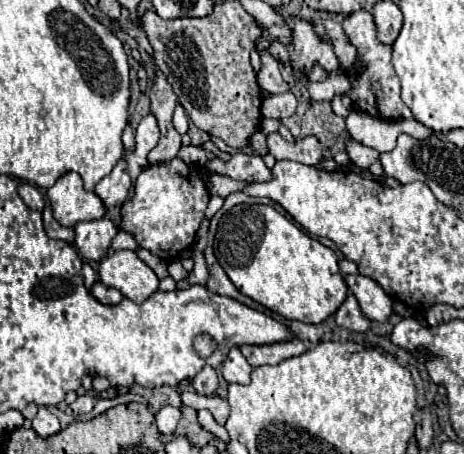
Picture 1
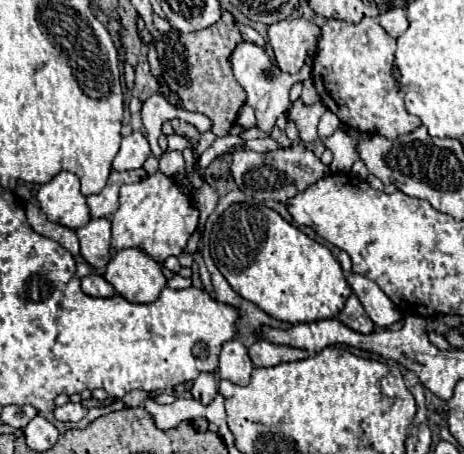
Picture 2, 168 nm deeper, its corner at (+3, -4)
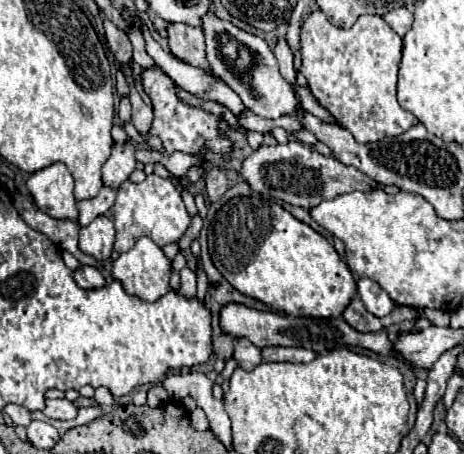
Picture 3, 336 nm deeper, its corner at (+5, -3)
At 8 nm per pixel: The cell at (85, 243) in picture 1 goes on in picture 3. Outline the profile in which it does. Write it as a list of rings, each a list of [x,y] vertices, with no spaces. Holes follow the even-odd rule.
[[[99,215],[87,227],[79,231],[79,249],[87,255],[93,255],[99,261],[107,261],[113,253],[115,243],[115,227],[113,221],[105,215]]]

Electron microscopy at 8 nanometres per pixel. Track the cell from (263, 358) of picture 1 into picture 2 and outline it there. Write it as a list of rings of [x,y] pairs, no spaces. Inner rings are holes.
[[[259,340],[253,346],[249,346],[249,356],[257,368],[269,368],[281,362],[295,362],[295,360],[309,358],[309,352],[293,346],[281,346],[267,340]]]

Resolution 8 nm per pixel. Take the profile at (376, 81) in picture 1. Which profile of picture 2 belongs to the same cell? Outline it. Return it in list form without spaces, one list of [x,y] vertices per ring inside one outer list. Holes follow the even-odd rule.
[[[363,18],[359,24],[345,20],[327,20],[321,28],[323,36],[317,46],[317,54],[313,58],[313,82],[321,96],[321,102],[339,116],[339,120],[359,132],[379,134],[389,140],[395,140],[403,134],[411,134],[421,126],[421,120],[409,114],[403,106],[403,88],[397,86],[393,78],[393,54],[395,54],[395,38],[391,38],[381,26],[377,18]]]

